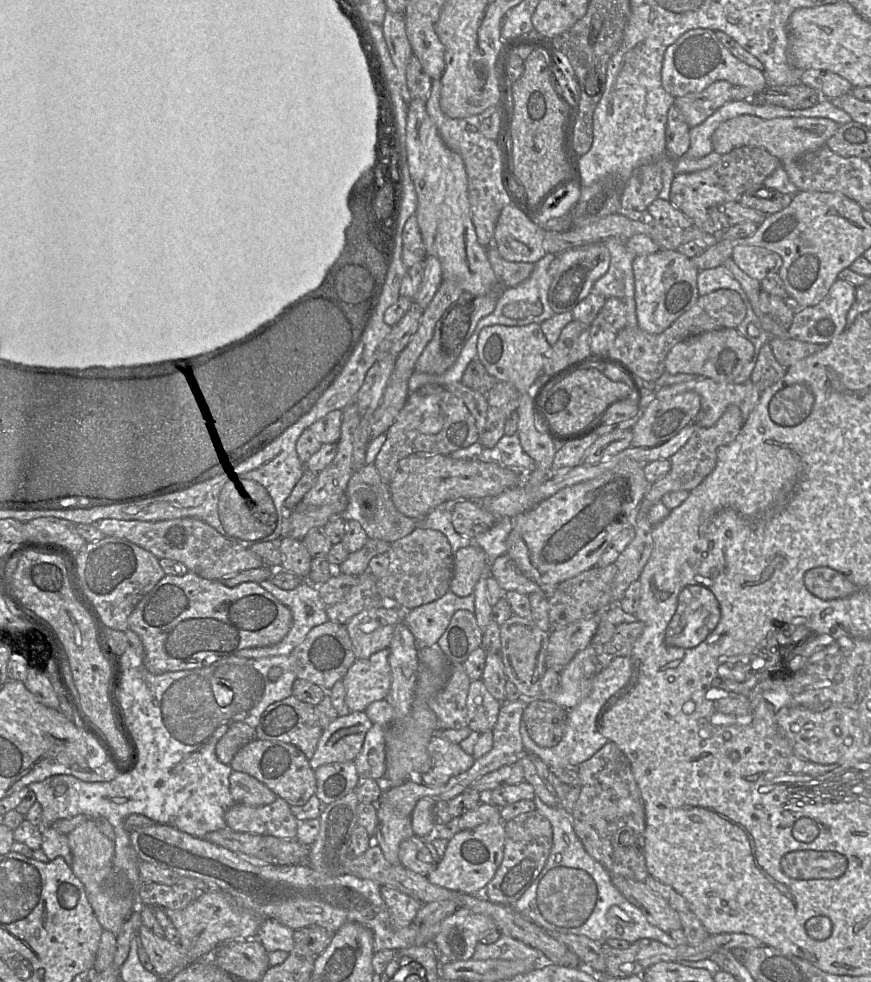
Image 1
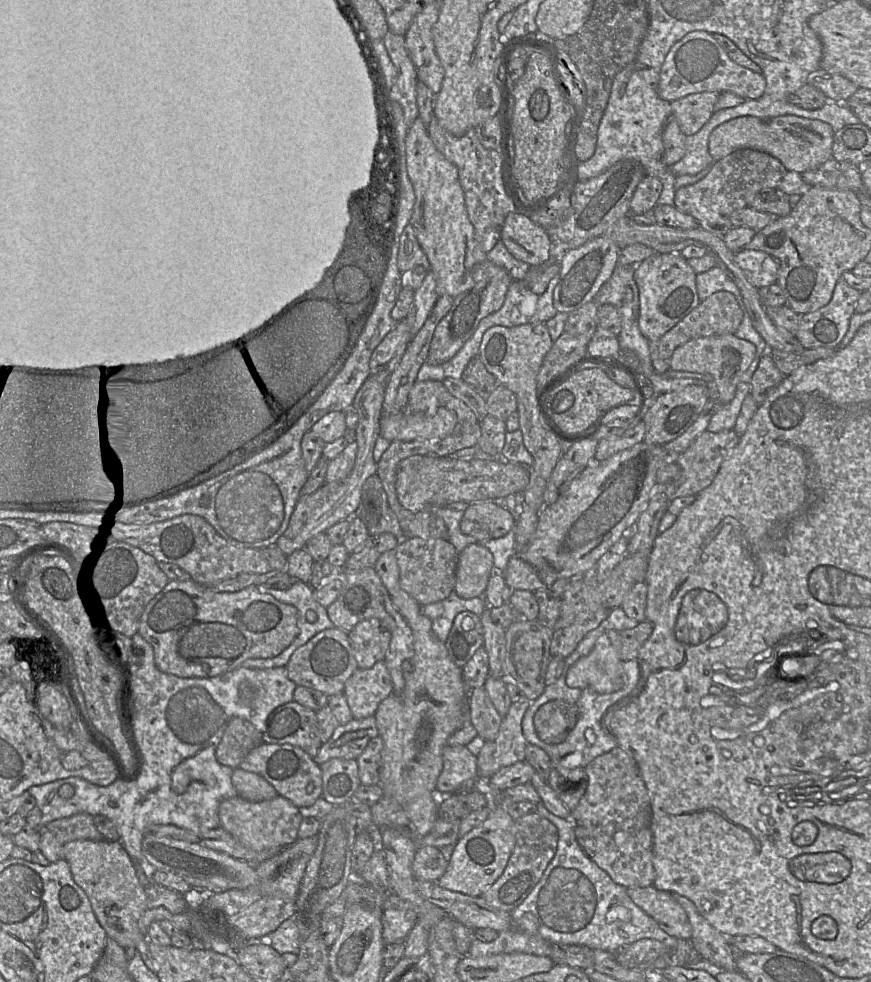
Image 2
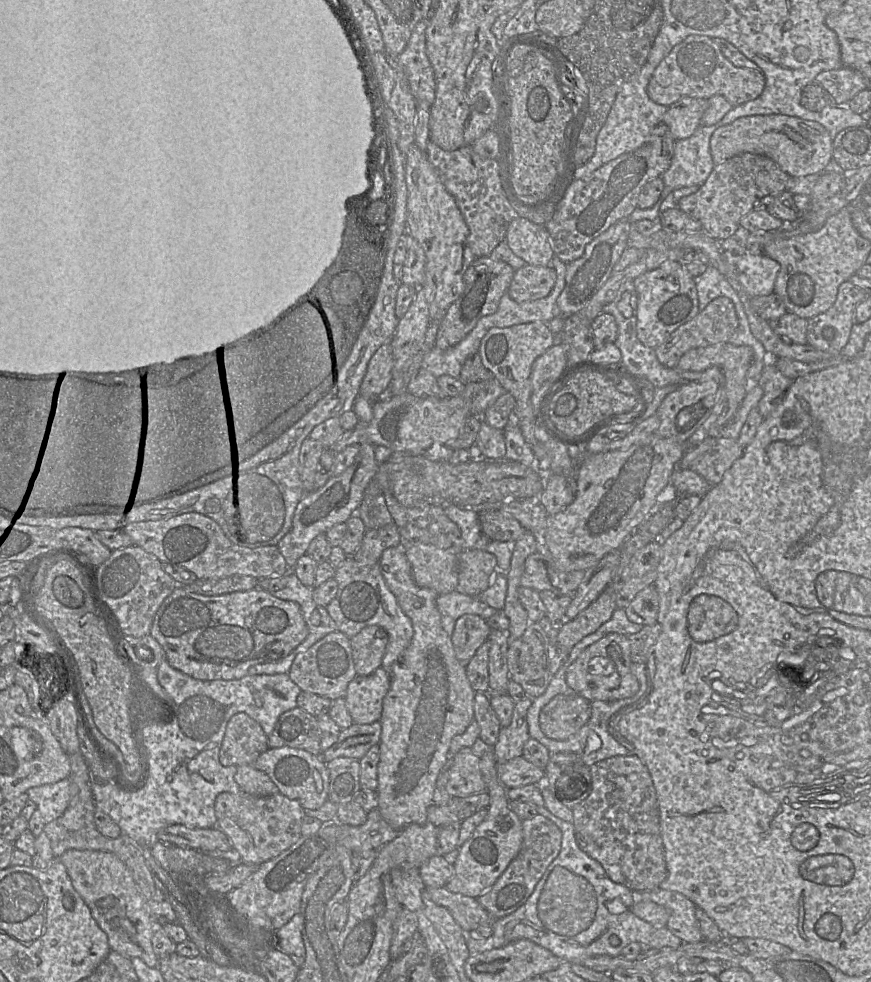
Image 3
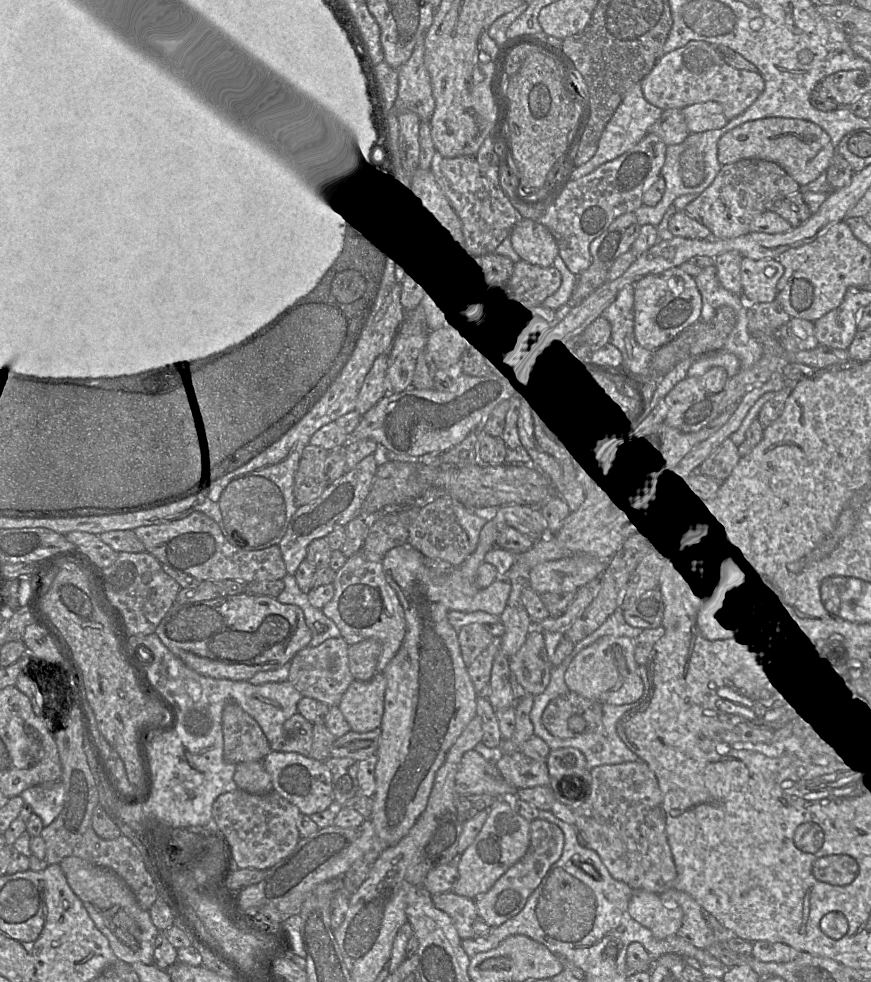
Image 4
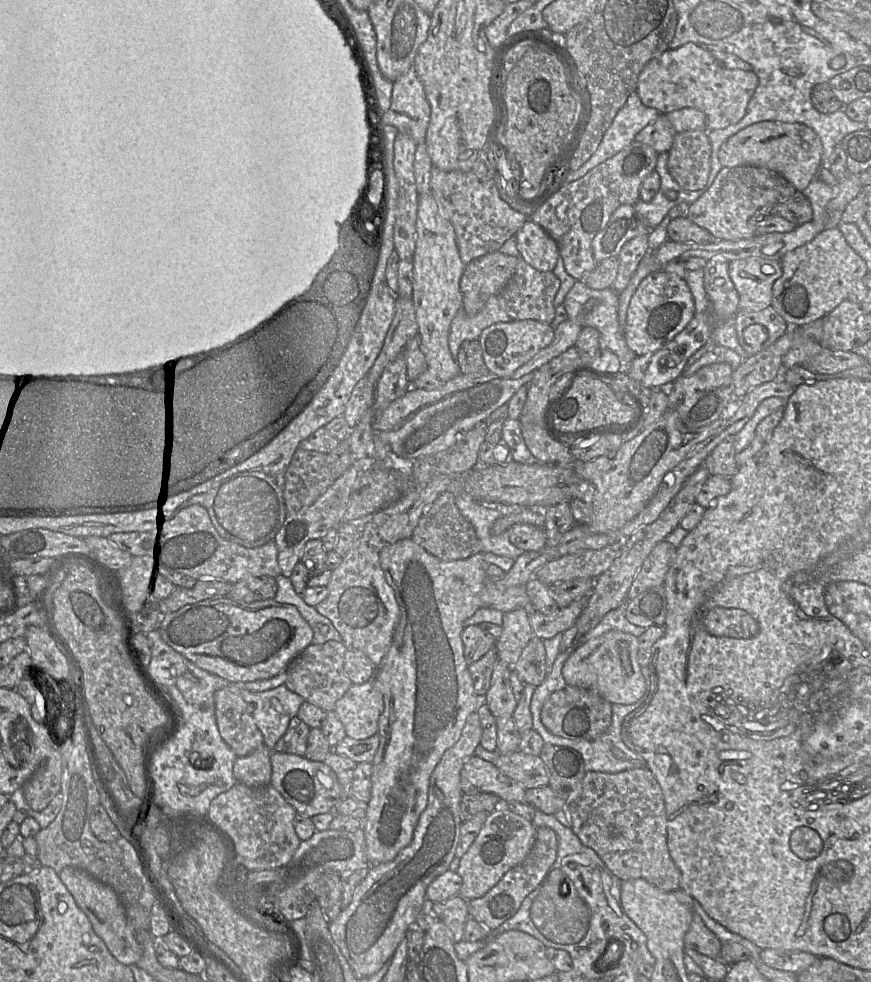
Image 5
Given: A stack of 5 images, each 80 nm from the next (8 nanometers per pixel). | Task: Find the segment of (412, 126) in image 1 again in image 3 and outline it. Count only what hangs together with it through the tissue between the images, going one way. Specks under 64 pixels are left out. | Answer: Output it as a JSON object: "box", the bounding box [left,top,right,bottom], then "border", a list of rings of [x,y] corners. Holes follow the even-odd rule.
{"box":[406,144,476,322],"border":[[[413,144],[406,155],[407,232],[418,242],[426,256],[422,286],[429,303],[432,322],[439,322],[448,308],[463,294],[464,274],[476,259],[468,246],[469,228],[455,199],[446,190],[426,151]]]}

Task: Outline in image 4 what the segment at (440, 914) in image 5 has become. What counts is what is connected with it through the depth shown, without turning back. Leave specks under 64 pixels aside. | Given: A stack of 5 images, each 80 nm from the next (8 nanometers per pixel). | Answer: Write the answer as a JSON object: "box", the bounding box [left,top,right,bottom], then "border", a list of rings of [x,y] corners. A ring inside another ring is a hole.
{"box":[431,892,478,940],"border":[[[453,892],[431,895],[434,906],[448,914],[464,940],[472,937],[472,925],[478,919],[475,901]]]}

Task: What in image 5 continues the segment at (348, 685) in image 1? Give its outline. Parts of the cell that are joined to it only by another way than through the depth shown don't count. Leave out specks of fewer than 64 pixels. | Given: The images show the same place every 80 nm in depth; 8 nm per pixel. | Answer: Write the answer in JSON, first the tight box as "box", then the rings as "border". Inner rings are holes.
{"box":[334,681,384,740],"border":[[[373,681],[352,684],[345,694],[336,702],[334,712],[344,726],[346,736],[362,740],[378,733],[378,720],[384,710],[381,692]]]}

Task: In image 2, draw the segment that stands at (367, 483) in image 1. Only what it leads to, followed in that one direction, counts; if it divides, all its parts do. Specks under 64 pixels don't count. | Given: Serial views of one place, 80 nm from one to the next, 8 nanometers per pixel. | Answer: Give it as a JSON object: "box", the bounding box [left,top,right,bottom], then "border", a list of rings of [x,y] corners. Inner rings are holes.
{"box":[354,474,404,539],"border":[[[377,474],[365,481],[361,502],[354,515],[363,521],[370,536],[391,533],[398,539],[404,539],[400,523],[388,504],[386,492]]]}

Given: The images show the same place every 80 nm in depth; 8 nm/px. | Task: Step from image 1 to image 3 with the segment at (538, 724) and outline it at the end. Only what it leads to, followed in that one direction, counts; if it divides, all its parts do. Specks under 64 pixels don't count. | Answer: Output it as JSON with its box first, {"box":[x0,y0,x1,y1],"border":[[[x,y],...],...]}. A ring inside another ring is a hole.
{"box":[539,694,590,740],"border":[[[577,694],[556,695],[539,713],[541,731],[552,740],[568,739],[588,722],[590,702]]]}

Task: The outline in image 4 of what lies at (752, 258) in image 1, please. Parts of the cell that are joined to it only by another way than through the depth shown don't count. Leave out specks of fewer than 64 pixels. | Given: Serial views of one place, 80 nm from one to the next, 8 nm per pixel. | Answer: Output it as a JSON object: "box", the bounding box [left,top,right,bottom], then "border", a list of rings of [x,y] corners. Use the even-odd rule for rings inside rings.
{"box":[740,258,784,304],"border":[[[743,258],[740,271],[742,297],[747,304],[769,303],[776,299],[776,286],[784,274],[784,267],[777,259]],[[768,266],[776,270],[772,277],[765,274],[765,268]]]}

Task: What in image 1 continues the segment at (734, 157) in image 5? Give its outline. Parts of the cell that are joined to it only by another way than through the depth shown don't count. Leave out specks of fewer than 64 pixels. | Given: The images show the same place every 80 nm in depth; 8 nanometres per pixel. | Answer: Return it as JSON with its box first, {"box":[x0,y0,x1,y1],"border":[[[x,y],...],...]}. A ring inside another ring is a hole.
{"box":[712,115,840,161],"border":[[[741,115],[722,123],[712,135],[713,151],[725,155],[740,147],[759,147],[783,161],[793,161],[823,146],[840,125],[828,118],[787,117],[764,120],[754,115]]]}

